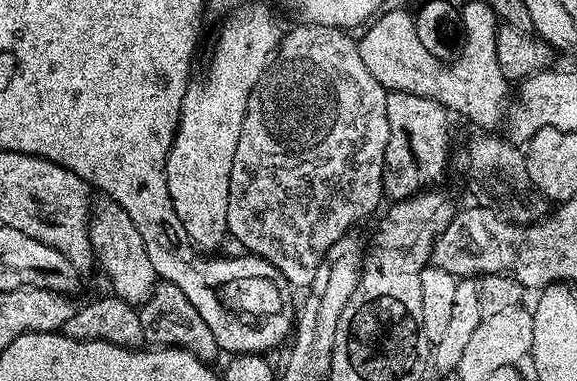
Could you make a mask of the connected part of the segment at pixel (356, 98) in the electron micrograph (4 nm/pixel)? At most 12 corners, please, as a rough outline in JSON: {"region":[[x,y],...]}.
{"region":[[337,26],[249,96],[227,233],[292,288],[384,201],[388,91]]}

